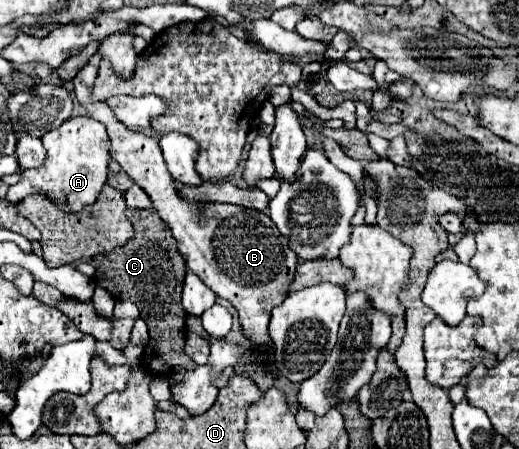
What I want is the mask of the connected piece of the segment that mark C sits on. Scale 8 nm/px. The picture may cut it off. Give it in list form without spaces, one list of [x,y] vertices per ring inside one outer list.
[[[128,209],[126,211],[130,223],[134,225],[134,237],[124,245],[114,249],[112,253],[96,255],[92,265],[96,267],[94,283],[112,293],[114,299],[128,299],[138,305],[142,319],[150,331],[150,343],[154,351],[144,351],[140,365],[150,375],[170,375],[176,365],[184,365],[186,369],[194,369],[196,363],[184,353],[186,339],[186,317],[180,303],[182,283],[186,275],[186,261],[178,251],[178,243],[172,237],[168,225],[156,215],[156,211],[144,209]]]

